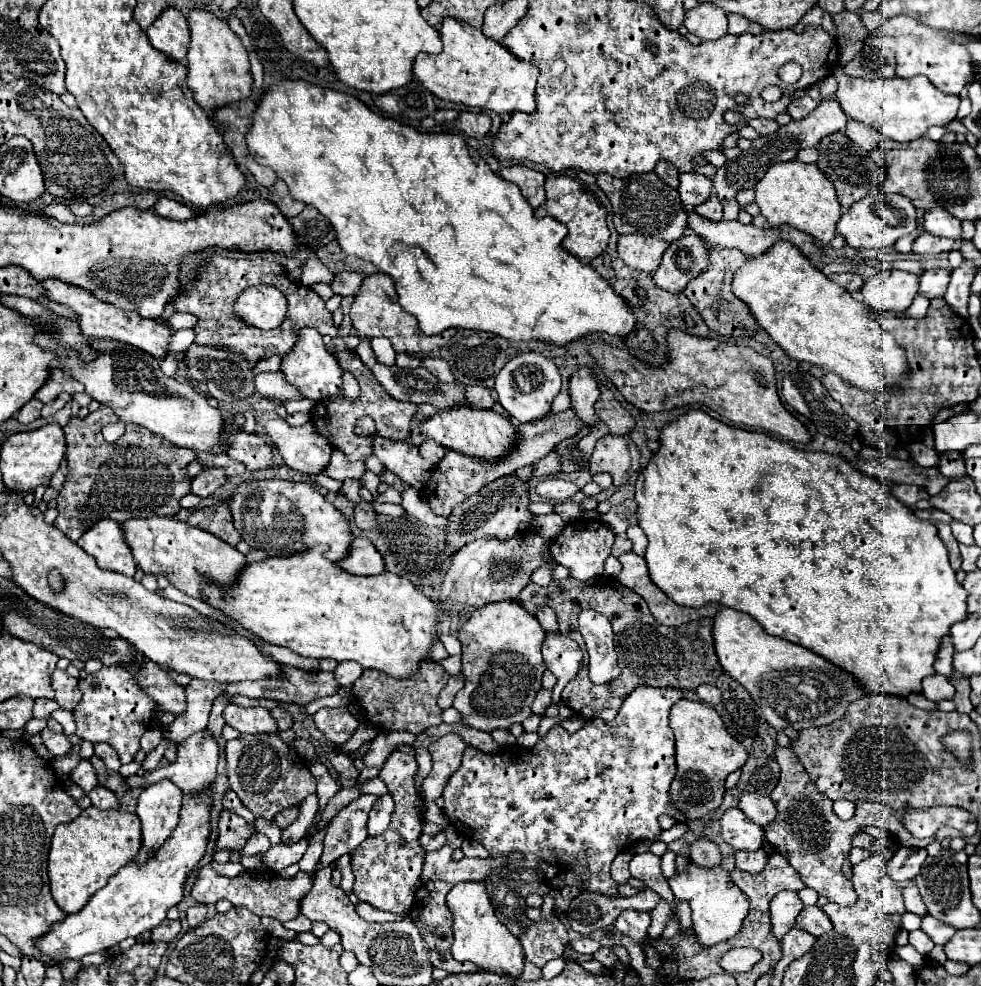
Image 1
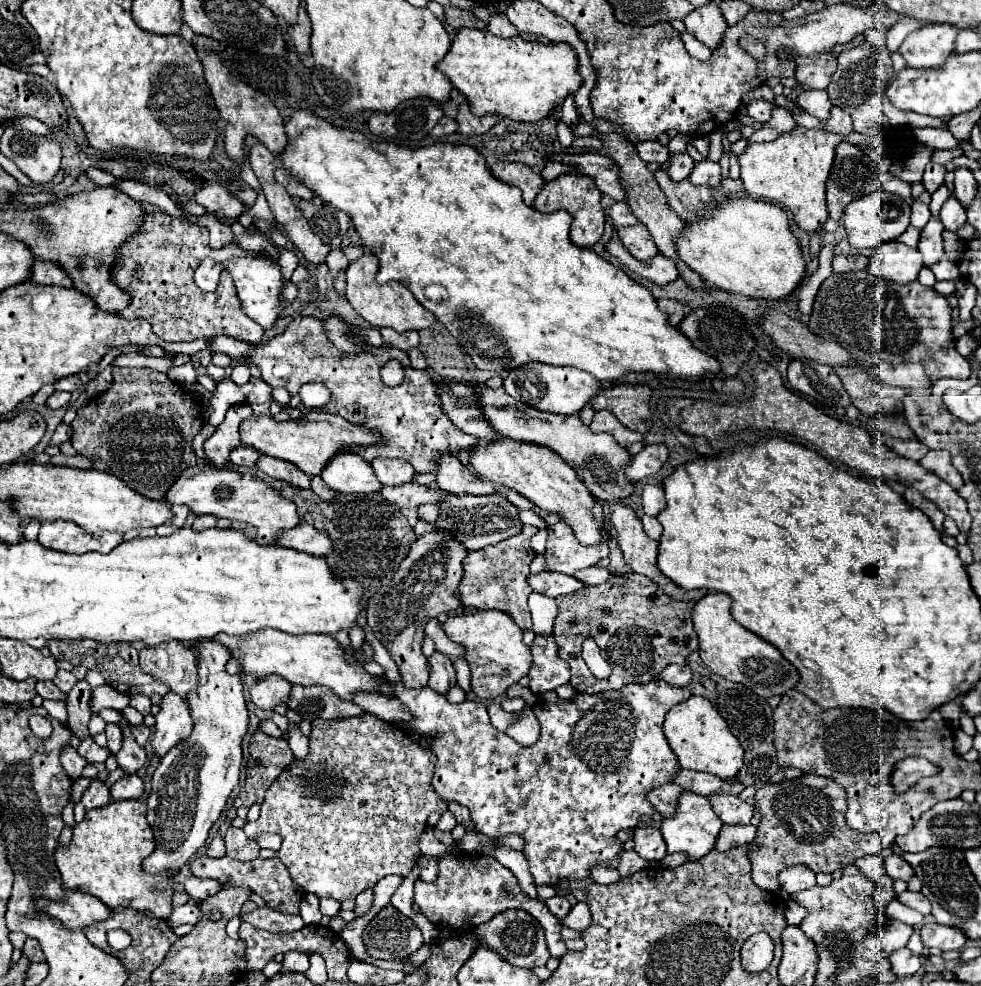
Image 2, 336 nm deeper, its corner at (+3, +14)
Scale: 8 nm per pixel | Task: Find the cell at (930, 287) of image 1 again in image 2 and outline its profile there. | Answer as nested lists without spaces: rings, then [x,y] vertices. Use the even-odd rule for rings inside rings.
[[[931,217],[928,221],[928,225],[922,229],[918,249],[920,249],[920,253],[924,255],[924,265],[926,265],[926,267],[932,267],[934,263],[938,263],[938,261],[944,257],[942,231],[944,231],[942,223],[934,217]]]

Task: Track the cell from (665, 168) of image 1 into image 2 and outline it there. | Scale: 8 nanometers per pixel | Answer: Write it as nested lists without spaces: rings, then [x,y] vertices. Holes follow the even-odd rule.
[[[642,141],[642,143],[636,143],[636,149],[638,149],[638,155],[644,161],[656,161],[660,165],[664,161],[668,161],[668,147],[662,147],[658,141]]]

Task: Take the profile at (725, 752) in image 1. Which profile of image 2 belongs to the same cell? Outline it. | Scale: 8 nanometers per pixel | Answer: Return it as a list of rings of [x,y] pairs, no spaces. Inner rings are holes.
[[[690,697],[678,705],[674,705],[664,719],[664,735],[668,739],[670,749],[676,753],[680,767],[692,771],[706,771],[718,775],[720,779],[734,777],[742,767],[744,749],[740,741],[728,729],[724,717],[706,701],[704,697]]]

